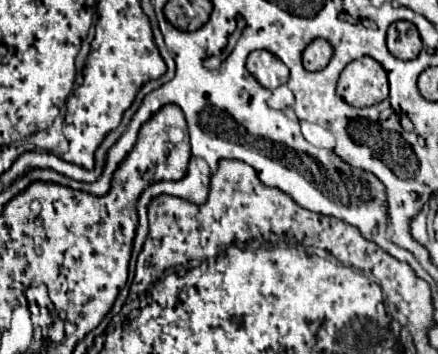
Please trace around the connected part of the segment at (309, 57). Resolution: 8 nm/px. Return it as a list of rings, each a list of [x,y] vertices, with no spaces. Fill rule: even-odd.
[[[324,38],[312,40],[302,54],[306,70],[322,70],[330,62],[330,58],[332,58],[332,46]]]

